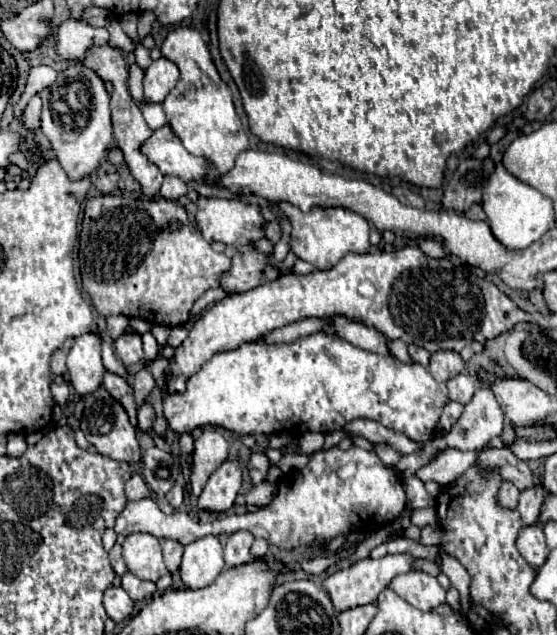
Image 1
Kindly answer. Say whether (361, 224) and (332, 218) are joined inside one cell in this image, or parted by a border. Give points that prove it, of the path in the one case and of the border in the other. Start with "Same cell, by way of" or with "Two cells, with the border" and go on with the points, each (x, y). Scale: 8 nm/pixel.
Same cell, by way of (341, 218)

